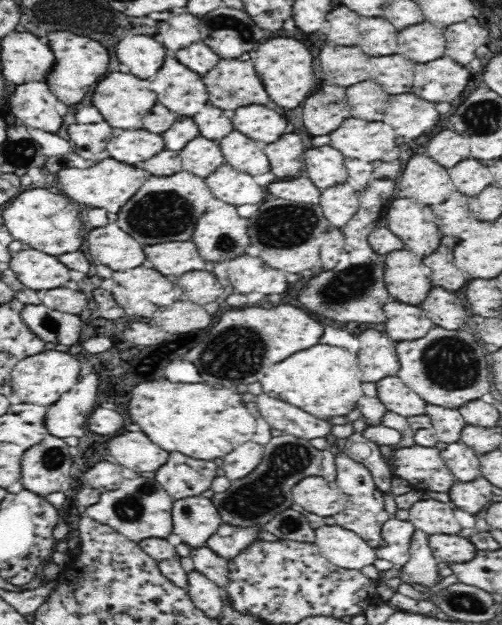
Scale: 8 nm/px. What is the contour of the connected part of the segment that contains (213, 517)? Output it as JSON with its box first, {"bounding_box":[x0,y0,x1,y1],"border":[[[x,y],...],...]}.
{"bounding_box":[172,497,222,548],"border":[[[184,497],[172,505],[173,533],[192,548],[206,546],[207,539],[222,524],[217,508],[209,498]]]}

